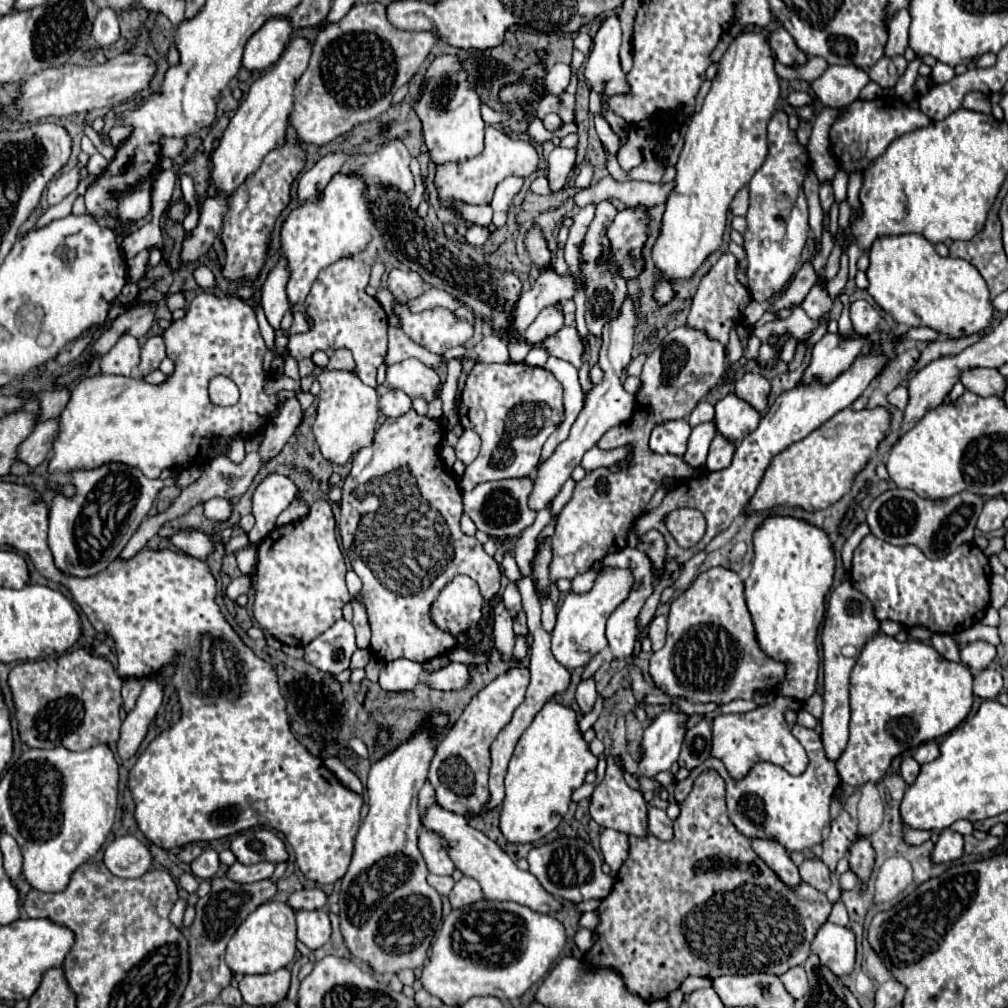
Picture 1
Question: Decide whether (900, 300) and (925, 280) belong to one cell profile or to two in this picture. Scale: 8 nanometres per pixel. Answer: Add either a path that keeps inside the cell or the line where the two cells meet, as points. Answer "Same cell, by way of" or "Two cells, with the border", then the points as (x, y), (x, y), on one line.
Same cell, by way of (913, 287)

